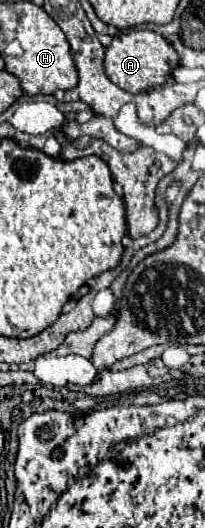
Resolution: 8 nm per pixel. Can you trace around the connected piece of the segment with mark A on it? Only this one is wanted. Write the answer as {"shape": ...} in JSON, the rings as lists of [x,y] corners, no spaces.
{"shape":[[[130,29],[114,35],[112,45],[106,49],[104,63],[106,75],[124,91],[136,95],[146,93],[152,87],[164,85],[172,77],[172,71],[180,65],[180,57],[162,35],[148,29]]]}

